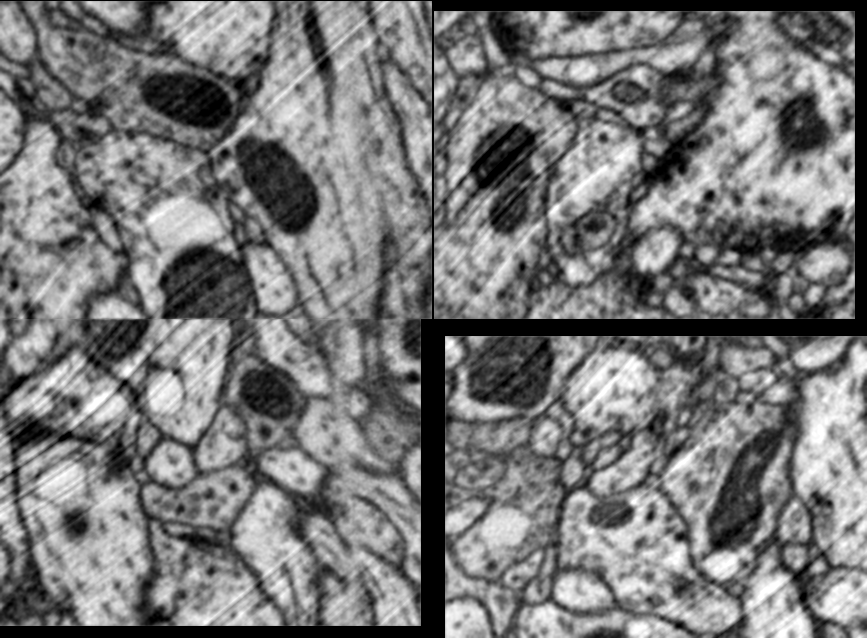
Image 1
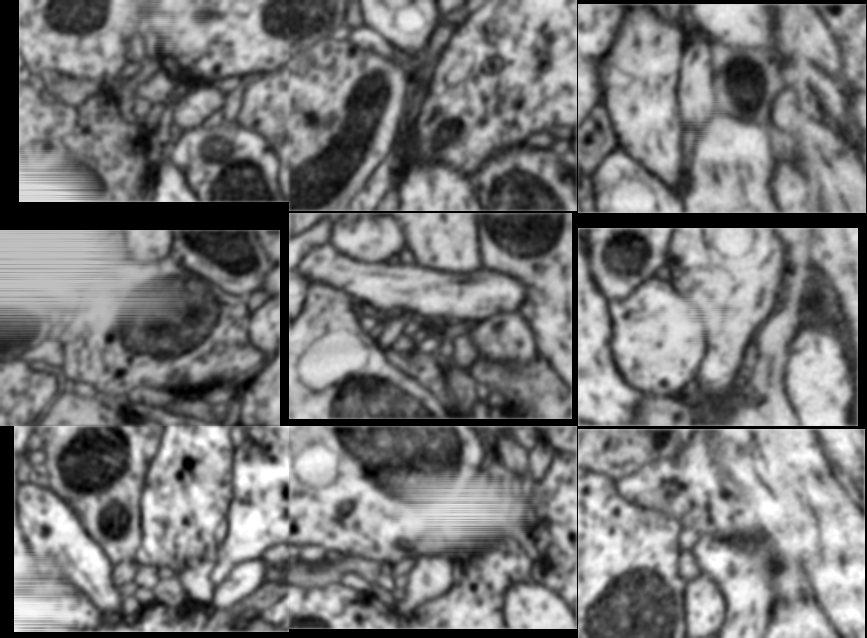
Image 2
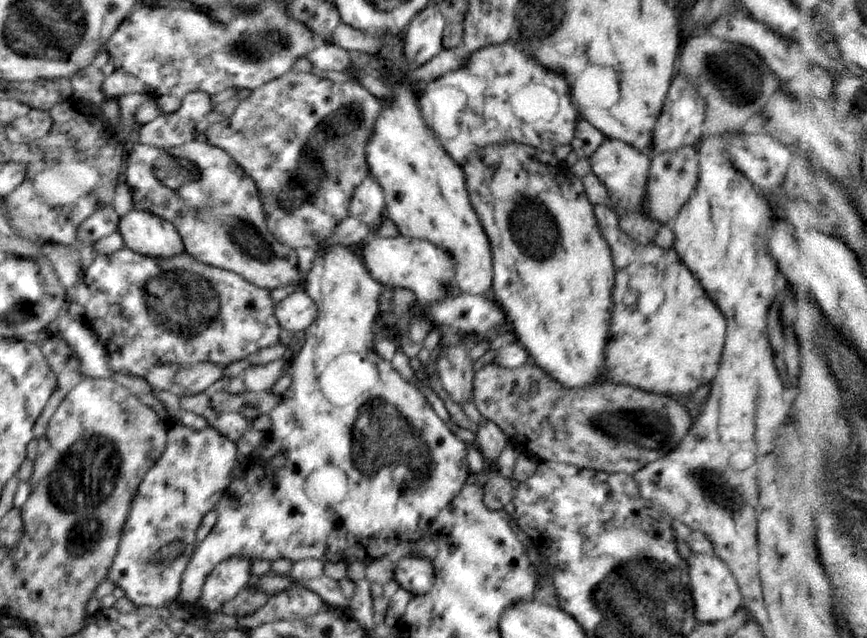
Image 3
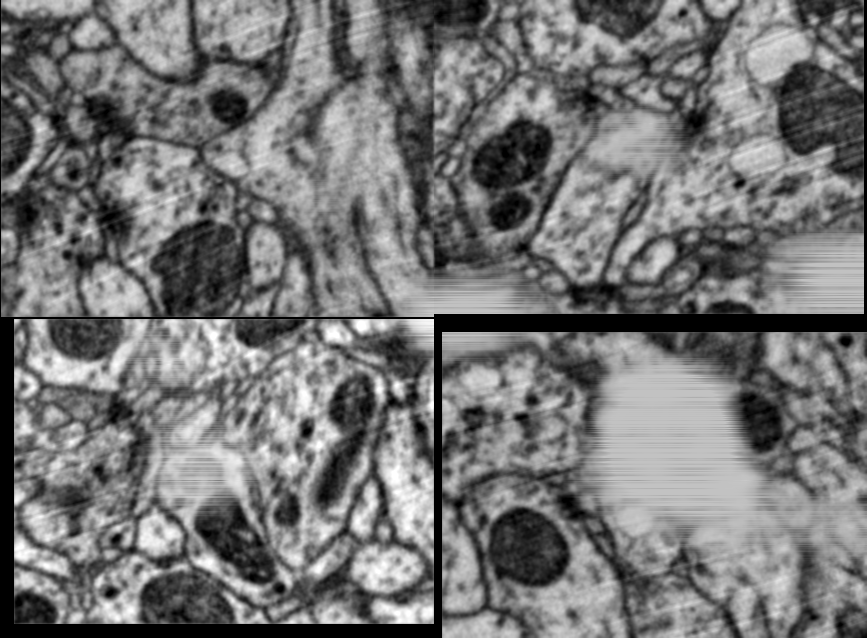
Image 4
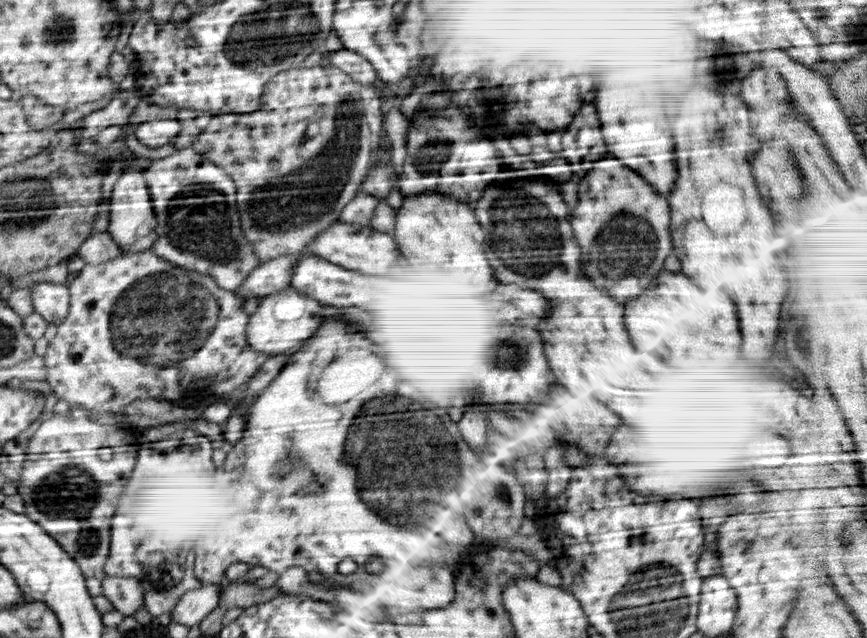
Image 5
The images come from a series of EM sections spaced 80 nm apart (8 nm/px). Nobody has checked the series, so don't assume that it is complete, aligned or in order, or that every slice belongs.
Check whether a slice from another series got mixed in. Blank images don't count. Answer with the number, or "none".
none

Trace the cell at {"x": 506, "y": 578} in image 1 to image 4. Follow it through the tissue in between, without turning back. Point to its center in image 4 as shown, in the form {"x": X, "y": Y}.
{"x": 121, "y": 535}

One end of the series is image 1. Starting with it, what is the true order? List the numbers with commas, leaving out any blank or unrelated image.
1, 3, 4, 2, 5

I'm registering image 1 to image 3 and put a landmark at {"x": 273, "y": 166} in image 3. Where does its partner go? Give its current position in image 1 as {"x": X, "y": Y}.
{"x": 708, "y": 499}

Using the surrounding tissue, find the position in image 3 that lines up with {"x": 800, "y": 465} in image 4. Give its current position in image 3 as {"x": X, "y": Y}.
{"x": 783, "y": 122}

